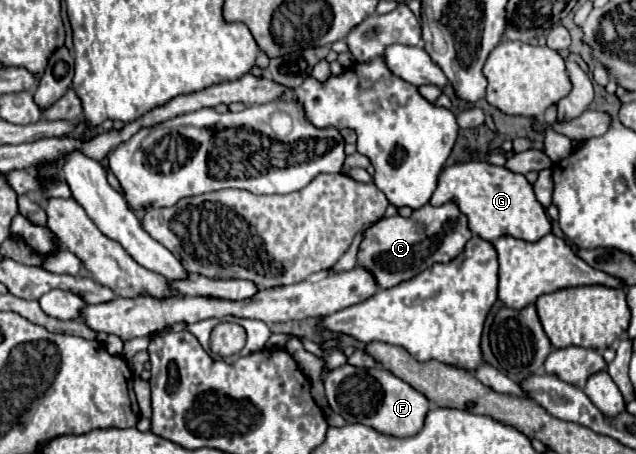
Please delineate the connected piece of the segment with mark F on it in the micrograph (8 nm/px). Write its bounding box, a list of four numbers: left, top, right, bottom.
[324,363,430,437]

